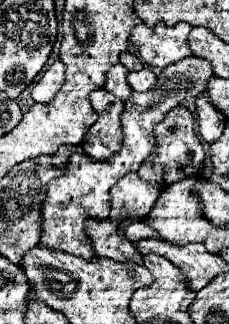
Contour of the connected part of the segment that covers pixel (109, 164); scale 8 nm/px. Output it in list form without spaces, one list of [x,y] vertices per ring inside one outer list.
[[[191,55],[191,57],[185,57],[185,59],[165,67],[159,73],[157,83],[155,83],[155,87],[151,87],[151,91],[133,93],[131,99],[127,99],[125,109],[121,113],[121,127],[123,127],[123,135],[125,135],[123,147],[111,159],[95,161],[84,152],[80,145],[73,146],[63,177],[53,179],[47,187],[47,197],[41,207],[43,225],[41,225],[39,247],[53,249],[53,251],[65,251],[69,255],[77,255],[83,259],[95,259],[97,255],[85,233],[85,221],[87,219],[107,219],[107,215],[111,211],[111,197],[109,197],[111,187],[123,175],[137,171],[141,167],[141,163],[151,155],[151,151],[155,151],[157,141],[153,135],[153,127],[183,99],[201,95],[207,89],[211,75],[213,75],[211,63]]]

